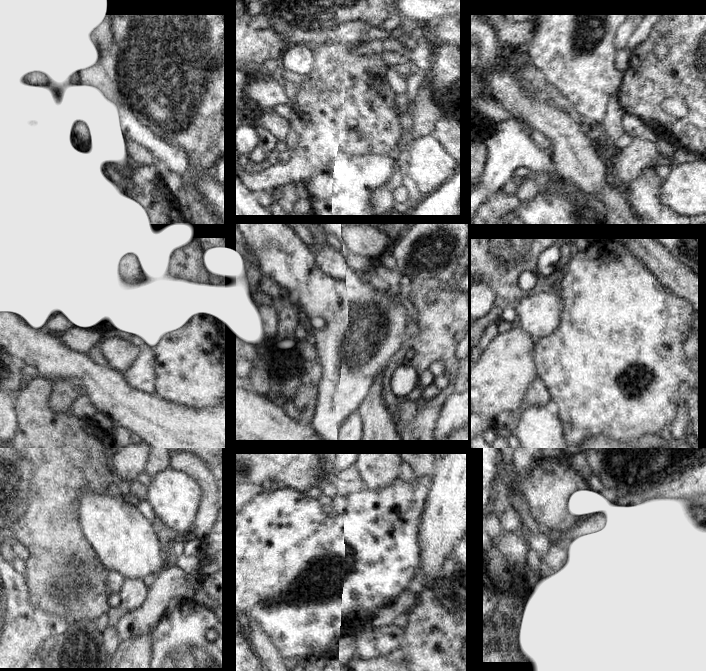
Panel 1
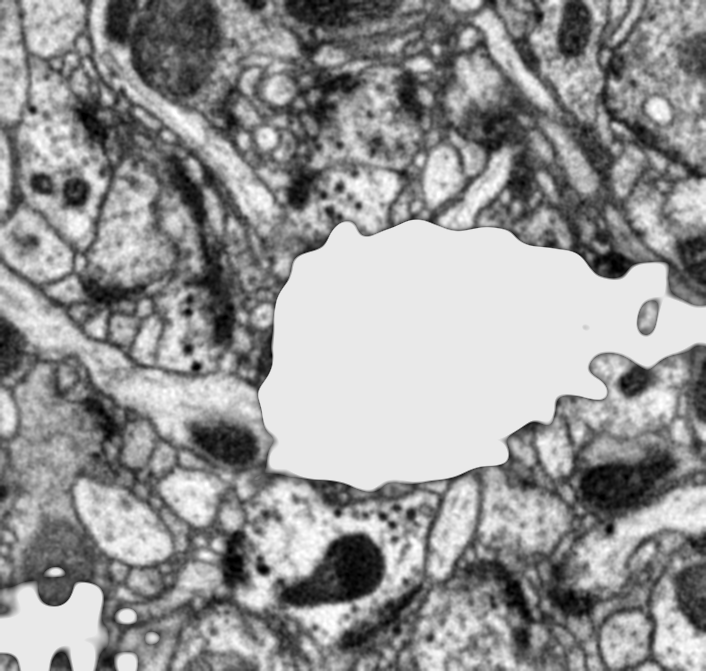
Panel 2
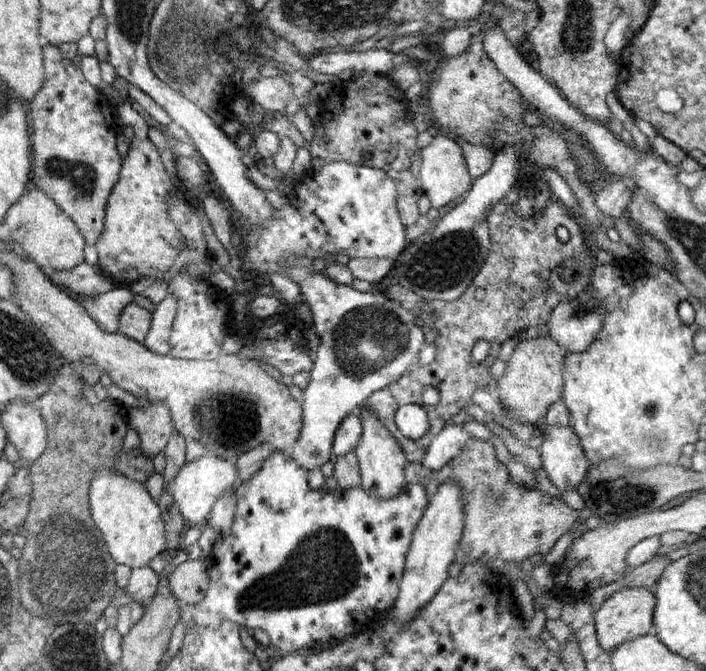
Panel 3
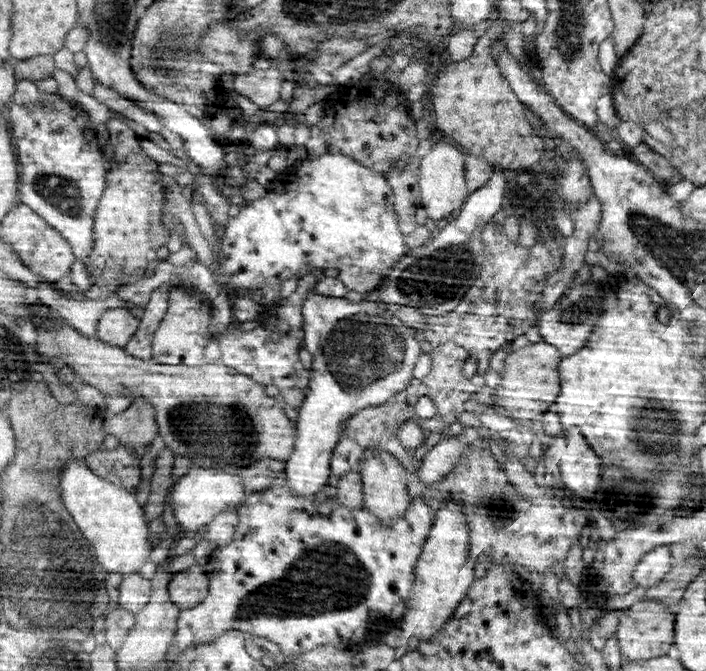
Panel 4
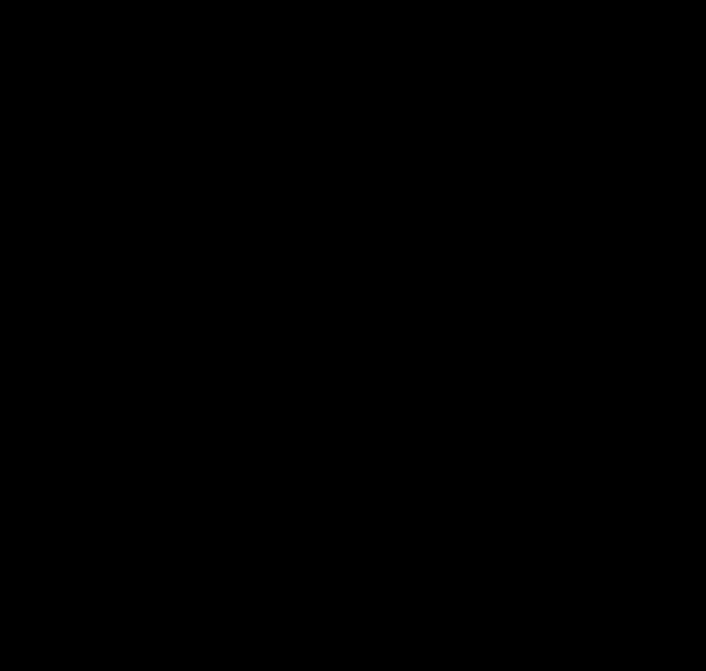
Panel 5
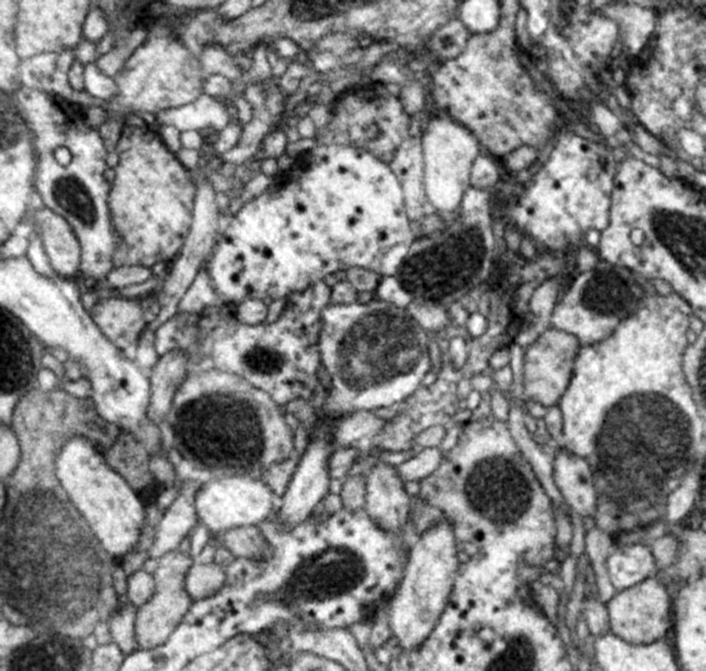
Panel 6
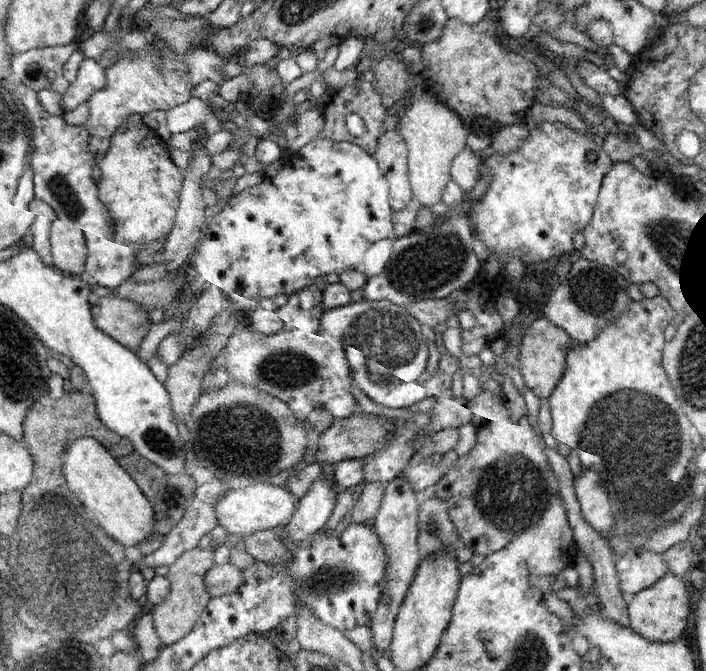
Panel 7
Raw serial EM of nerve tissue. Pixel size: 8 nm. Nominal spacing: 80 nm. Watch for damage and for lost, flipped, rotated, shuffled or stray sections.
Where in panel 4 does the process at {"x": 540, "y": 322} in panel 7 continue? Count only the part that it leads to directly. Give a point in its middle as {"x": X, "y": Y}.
{"x": 531, "y": 385}

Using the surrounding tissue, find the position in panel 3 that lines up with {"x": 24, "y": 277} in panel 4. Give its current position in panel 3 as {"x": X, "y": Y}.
{"x": 38, "y": 267}

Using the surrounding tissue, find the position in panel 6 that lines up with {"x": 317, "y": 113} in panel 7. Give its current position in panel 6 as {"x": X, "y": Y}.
{"x": 332, "y": 113}

